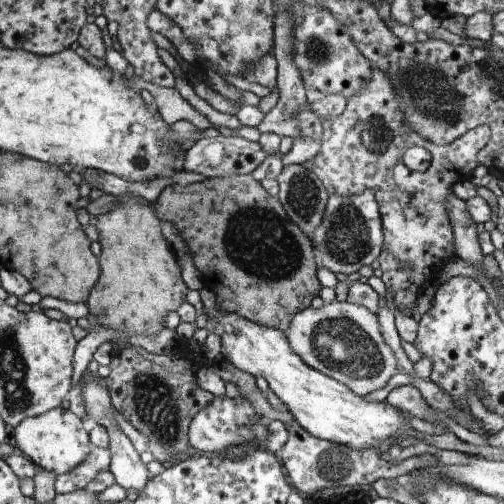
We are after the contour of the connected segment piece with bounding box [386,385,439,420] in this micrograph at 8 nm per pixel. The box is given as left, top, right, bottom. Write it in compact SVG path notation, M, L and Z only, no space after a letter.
M405 385L388 393L388 404L394 405L399 410L406 410L412 416L423 420L439 420L438 414L432 410L414 385Z

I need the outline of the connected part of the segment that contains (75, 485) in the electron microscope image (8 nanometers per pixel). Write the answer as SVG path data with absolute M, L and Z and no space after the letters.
M94 445L89 455L73 471L57 475L55 480L56 494L84 489L100 471L109 470L110 463L110 449L103 449Z

